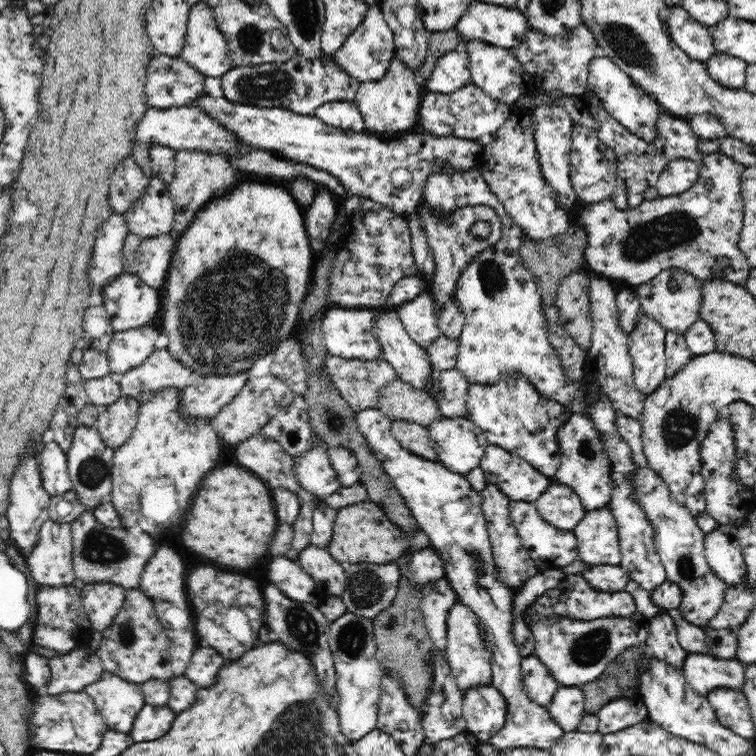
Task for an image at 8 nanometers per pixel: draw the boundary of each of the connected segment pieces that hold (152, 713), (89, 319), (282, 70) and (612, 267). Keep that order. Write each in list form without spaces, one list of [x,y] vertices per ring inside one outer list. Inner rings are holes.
[[[144,705],[140,714],[136,715],[133,722],[134,728],[130,735],[136,742],[148,742],[154,738],[162,738],[172,726],[174,712],[170,708]]]
[[[89,306],[84,316],[84,335],[90,339],[90,346],[106,352],[113,333],[110,315],[104,306]]]
[[[299,54],[286,62],[233,66],[220,78],[224,97],[234,103],[266,108],[282,107],[302,115],[312,115],[318,106],[327,102],[354,101],[361,83],[346,75],[336,61],[322,61],[318,58],[306,60]]]
[[[538,106],[528,110],[534,119],[534,139],[537,143],[537,154],[541,174],[547,184],[554,190],[557,203],[568,212],[570,218],[577,218],[574,223],[588,233],[588,242],[584,249],[584,262],[598,275],[608,279],[622,279],[624,282],[638,286],[658,276],[662,270],[678,268],[685,270],[698,280],[712,281],[723,279],[736,285],[746,287],[751,266],[746,255],[740,251],[738,240],[744,227],[744,204],[741,196],[741,176],[746,166],[718,152],[704,155],[700,166],[698,182],[687,192],[674,196],[659,196],[644,200],[640,206],[630,210],[615,208],[612,199],[596,203],[585,203],[574,191],[570,179],[571,130],[574,123],[571,116],[561,106]]]

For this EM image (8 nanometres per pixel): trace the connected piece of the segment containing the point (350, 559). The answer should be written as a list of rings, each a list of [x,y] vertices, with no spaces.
[[[366,500],[337,511],[334,528],[332,528],[332,540],[326,546],[326,551],[341,564],[360,562],[386,564],[386,562],[394,563],[396,558],[404,554],[412,555],[422,548],[431,547],[430,537],[424,531],[404,533],[388,519],[386,514],[383,514],[380,505]]]

